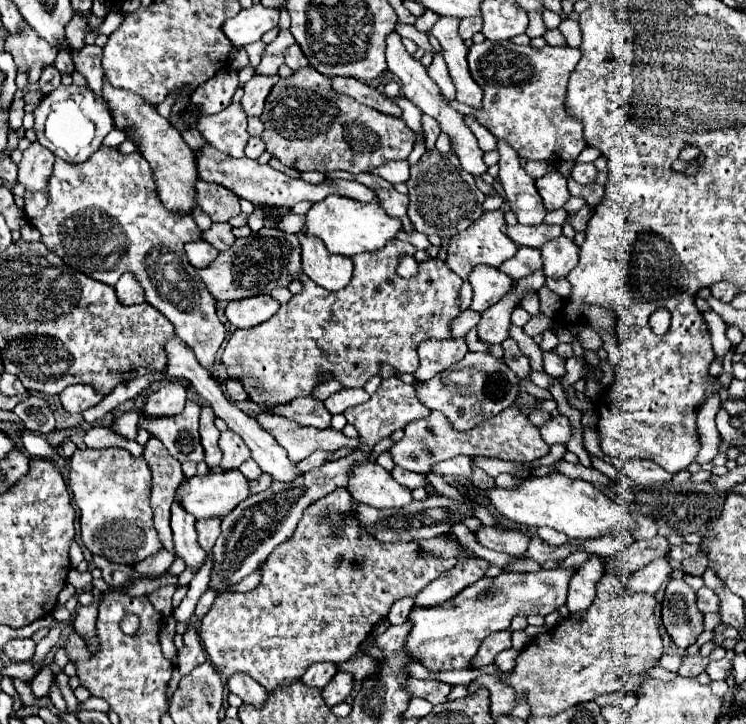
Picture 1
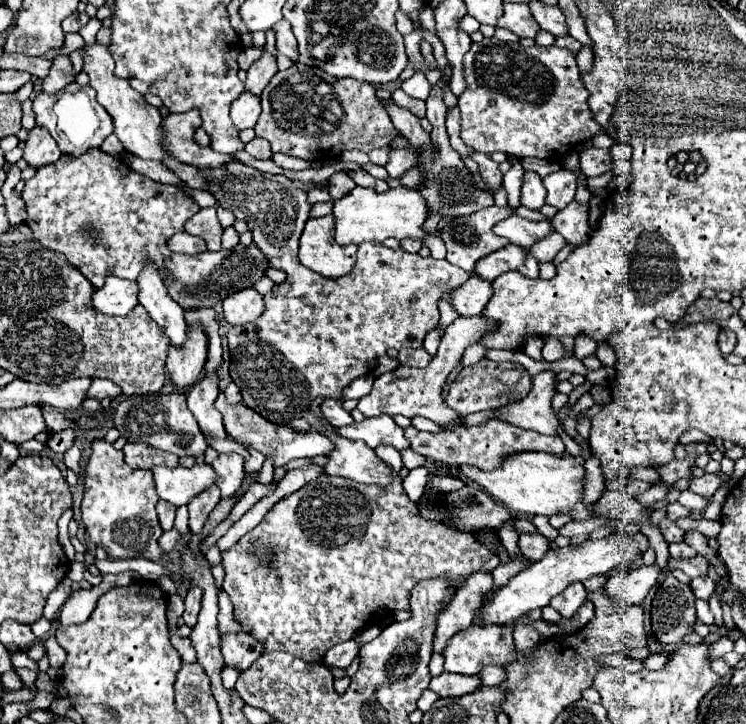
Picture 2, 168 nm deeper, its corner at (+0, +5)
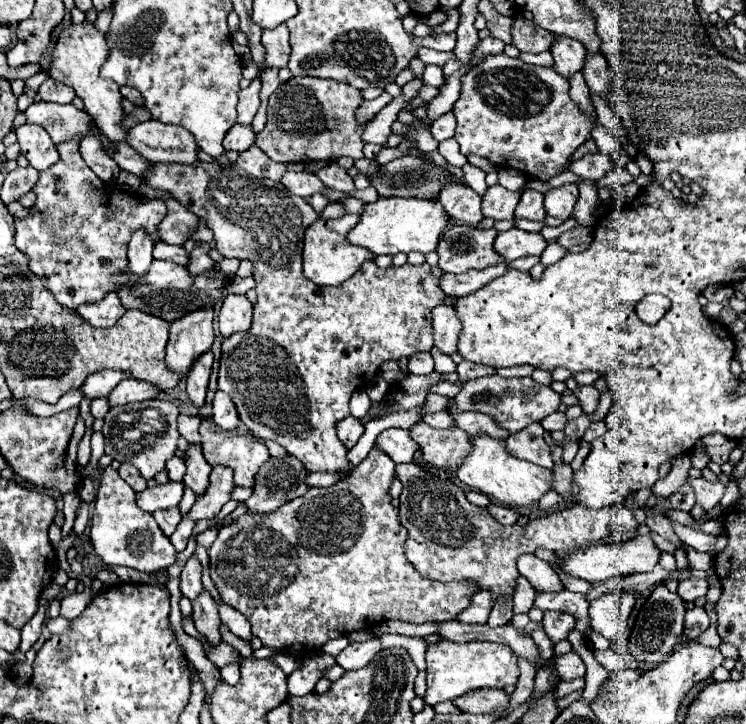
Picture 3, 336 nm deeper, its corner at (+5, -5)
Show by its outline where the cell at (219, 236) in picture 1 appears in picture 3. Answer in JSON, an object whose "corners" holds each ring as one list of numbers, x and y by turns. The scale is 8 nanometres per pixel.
{"corners":[[174,198,166,200,166,206,168,206,168,216,160,224,160,240,184,246,184,242,196,234,198,218]]}

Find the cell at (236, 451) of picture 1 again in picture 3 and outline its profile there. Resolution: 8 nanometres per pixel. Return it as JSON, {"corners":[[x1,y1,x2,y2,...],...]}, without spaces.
{"corners":[[214,466,210,474,210,486,204,496,196,500,192,510,188,512,188,518,192,520,212,520,218,516,222,506,232,498,236,484,232,476,232,468,228,466]]}

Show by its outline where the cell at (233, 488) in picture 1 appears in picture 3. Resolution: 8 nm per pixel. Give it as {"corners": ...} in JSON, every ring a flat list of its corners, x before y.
{"corners":[[166,482,152,488,146,488,144,492,136,494,136,502,146,512,156,512,164,508,174,508,180,504,184,496,184,482]]}

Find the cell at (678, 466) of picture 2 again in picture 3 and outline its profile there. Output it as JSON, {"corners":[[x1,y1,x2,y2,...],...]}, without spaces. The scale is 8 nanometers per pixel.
{"corners":[[700,478,692,482,692,488,696,492,696,503,704,506,704,510,711,510,720,503,726,487,719,481,712,483]]}

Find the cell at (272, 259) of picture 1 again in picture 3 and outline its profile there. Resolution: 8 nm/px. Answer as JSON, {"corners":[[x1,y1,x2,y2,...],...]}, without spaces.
{"corners":[[154,260,144,282,138,282,136,276,130,276,130,290,118,290,118,296,124,300,126,310,138,308,166,322,174,322,186,316,188,312,206,308,208,304,218,304,228,294,230,284,232,284,232,278,224,274,222,270,210,270,210,272,192,276,186,266,176,266,164,260]]}

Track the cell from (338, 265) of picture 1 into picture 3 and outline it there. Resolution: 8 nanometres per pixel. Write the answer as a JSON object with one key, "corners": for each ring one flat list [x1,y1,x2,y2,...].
{"corners":[[346,214,342,218,336,220,316,220,304,236,304,252,302,252,302,264,304,264,304,276,310,278,314,284,318,286,340,286,344,280,348,280,356,268,360,268,360,264,364,260,374,258,372,252,360,248,360,246,352,246,346,240,346,234,350,232,350,228,356,226,358,216,356,214]]}

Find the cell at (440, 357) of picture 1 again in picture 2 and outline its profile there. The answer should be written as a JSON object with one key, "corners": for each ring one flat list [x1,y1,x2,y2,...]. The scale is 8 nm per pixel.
{"corners":[[413,348,413,350,401,350,397,360,399,360,399,364,405,364,405,366,425,368,431,362,431,356,427,354,425,348]]}

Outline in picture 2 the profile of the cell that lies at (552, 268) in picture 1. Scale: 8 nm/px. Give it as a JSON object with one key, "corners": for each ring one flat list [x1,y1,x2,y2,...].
{"corners":[[571,202,563,210,559,210,553,218,549,218,553,228,567,240,567,244,583,244,589,240,589,206,581,202]]}

